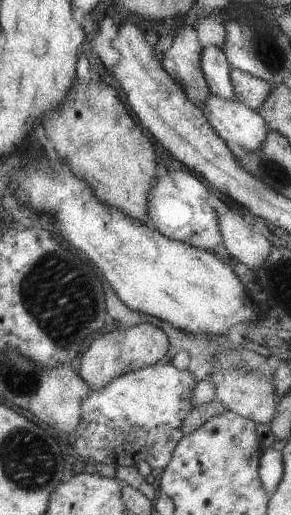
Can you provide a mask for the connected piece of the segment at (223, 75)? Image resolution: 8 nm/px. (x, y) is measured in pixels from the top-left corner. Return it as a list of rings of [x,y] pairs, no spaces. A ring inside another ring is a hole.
[[[203,47],[200,55],[200,69],[208,85],[208,89],[214,95],[227,99],[236,100],[232,91],[232,81],[230,81],[230,68],[222,50],[217,47]]]

